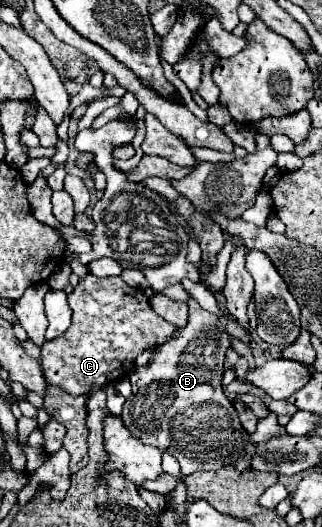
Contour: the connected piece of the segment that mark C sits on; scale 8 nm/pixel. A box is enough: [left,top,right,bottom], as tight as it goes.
[41,275,175,395]

